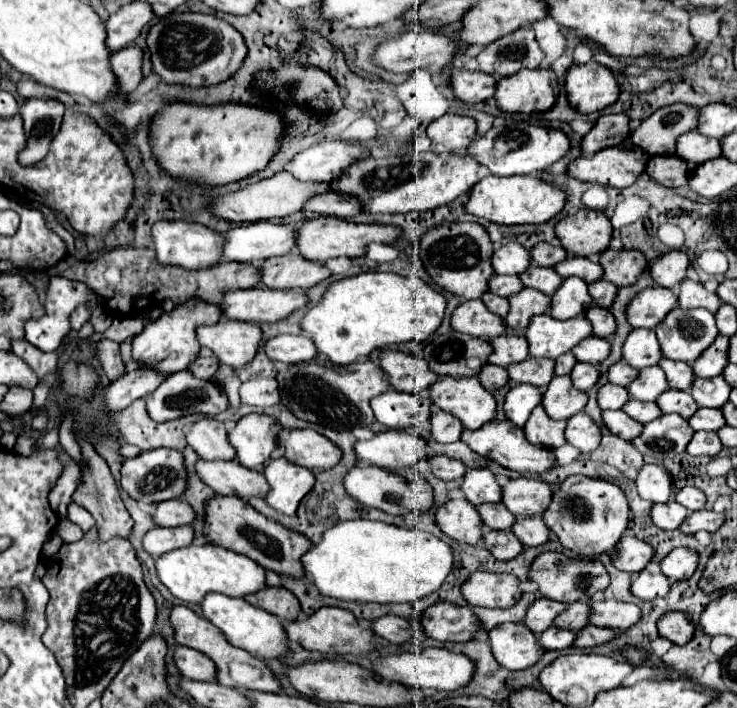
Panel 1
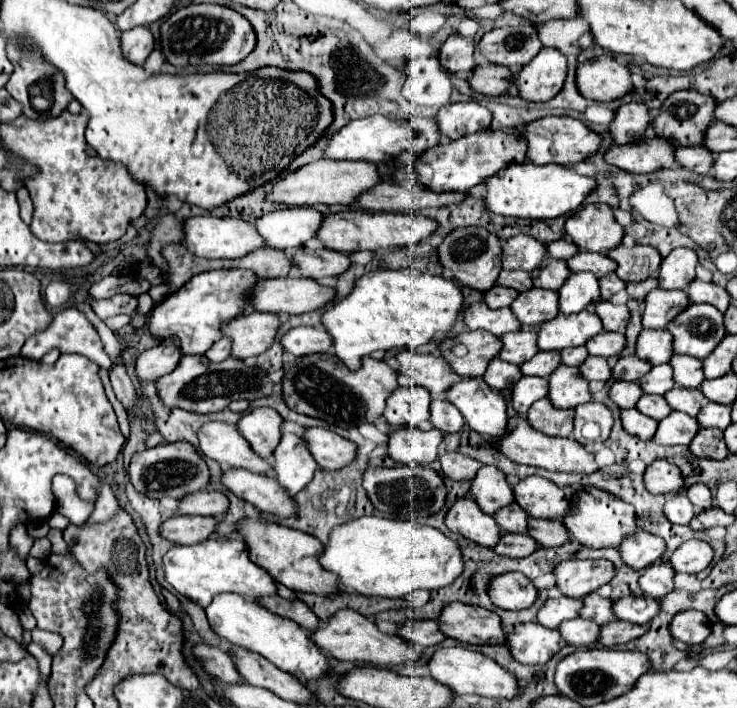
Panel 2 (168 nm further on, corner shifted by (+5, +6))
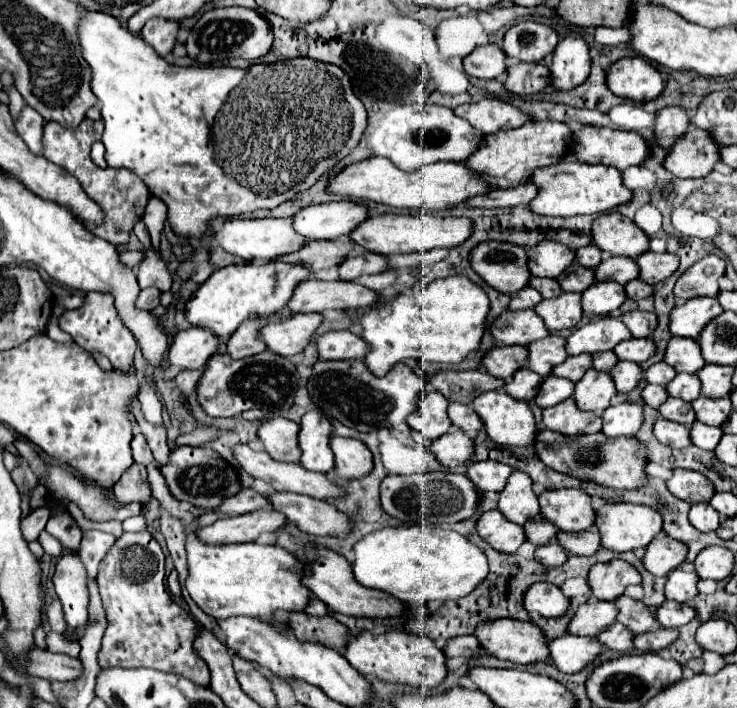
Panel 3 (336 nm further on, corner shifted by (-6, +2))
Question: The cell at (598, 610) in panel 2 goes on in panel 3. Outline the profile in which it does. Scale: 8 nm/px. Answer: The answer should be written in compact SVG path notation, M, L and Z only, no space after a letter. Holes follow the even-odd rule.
M622 595L620 599L616 599L616 605L620 605L620 617L618 621L632 629L634 635L638 633L646 633L646 631L654 631L660 629L662 625L658 623L656 615L652 615L652 609L648 609L642 601L636 601L628 595Z

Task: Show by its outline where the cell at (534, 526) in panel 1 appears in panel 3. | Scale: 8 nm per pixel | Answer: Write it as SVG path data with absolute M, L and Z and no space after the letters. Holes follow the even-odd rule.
M596 527L588 529L588 533L558 533L558 541L560 545L564 545L566 549L570 549L570 553L574 555L594 555L596 551L602 549L602 543L600 543L600 533Z

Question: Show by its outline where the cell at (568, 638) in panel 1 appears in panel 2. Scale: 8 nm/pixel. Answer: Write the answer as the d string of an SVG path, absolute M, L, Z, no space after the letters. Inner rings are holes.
M571 619L571 621L563 621L557 627L557 631L561 633L561 639L565 643L579 647L579 645L593 645L597 641L599 625L585 619Z

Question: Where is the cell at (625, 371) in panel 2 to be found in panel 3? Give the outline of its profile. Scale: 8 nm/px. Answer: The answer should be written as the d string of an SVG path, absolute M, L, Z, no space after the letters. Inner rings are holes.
M660 361L660 363L654 363L648 371L646 371L646 381L648 383L658 383L658 385L668 385L672 379L676 377L676 371L668 365L668 363L664 363L664 361Z

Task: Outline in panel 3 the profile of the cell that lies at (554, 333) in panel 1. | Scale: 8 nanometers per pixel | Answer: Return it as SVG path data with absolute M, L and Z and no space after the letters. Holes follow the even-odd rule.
M602 317L596 319L580 329L576 329L568 337L568 355L580 355L580 353L600 353L614 349L620 341L630 339L630 329L614 317Z

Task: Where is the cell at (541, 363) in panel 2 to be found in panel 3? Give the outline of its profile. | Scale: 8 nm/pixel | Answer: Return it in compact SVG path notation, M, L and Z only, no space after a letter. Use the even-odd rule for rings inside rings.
M578 355L578 357L568 357L564 363L556 365L556 369L552 371L552 375L558 377L566 377L570 381L580 381L584 377L584 373L592 367L592 355Z

